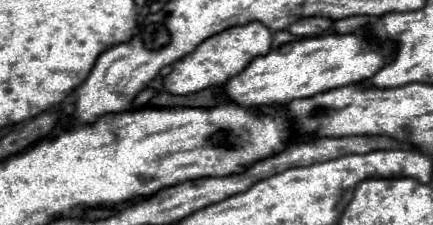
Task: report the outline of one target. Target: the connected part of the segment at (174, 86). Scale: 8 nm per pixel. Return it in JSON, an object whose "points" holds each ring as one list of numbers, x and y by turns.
{"points":[[258,21,224,29,216,35,208,37,192,53,188,53,180,61,176,61,172,65,172,73,164,77,164,89,174,95,190,95,190,93,202,91,206,87,222,85,230,77,238,75,254,57,266,55,270,51,270,43,272,43,272,31]]}

